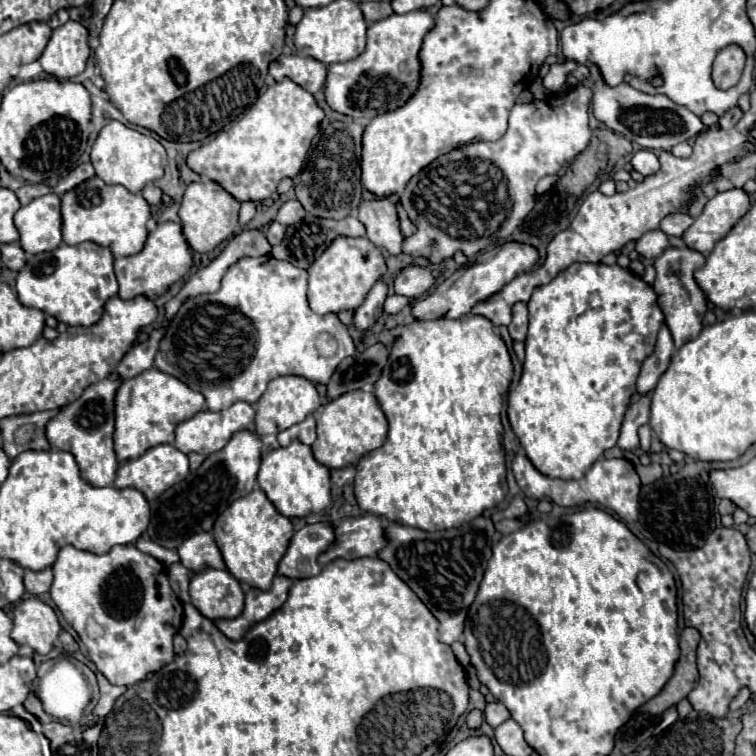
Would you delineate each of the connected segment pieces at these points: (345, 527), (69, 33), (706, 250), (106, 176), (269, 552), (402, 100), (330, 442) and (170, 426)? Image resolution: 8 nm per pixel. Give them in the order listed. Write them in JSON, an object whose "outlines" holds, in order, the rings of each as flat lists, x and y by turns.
{"outlines":[[[376,514,342,520,336,526,336,544,320,556,320,564,326,564,334,558,354,560,364,556,378,556,380,550,388,544,384,528,386,520]],[[68,20,64,26,54,30,40,56,40,66,56,78,74,78,84,72,88,56,88,30,80,22]],[[734,188,726,192,718,192,704,206,702,214,694,220,694,224,686,230,682,240,688,248,702,252,708,256,714,244,724,238,730,228,752,208,750,198,744,190]],[[110,120,98,134,92,152,90,152,92,166,96,176,102,178,106,184,120,184,128,192,142,192,148,182,162,178,164,164,166,164,166,150,158,140,152,136,144,136,118,120]],[[252,490,248,496,238,498,234,504,230,504,216,518,212,528,212,538,222,550,228,572,238,578,238,582,260,588,264,592,272,586,272,580,278,572,278,562,282,560,292,534,292,522,286,516,278,514,262,490]],[[414,10,408,14,392,14,390,18,384,18,380,22,372,22,368,26,368,44,366,50,344,64,330,64,328,66,328,80,324,86,326,102,332,110,352,116,352,118,374,118,392,110,402,108,418,90,420,78,422,78,422,64,420,64,420,48,424,36,434,28,434,18,428,10]],[[352,390,320,408,316,416,316,432,318,438,312,444,314,458,326,468,344,468,350,464,358,464,360,456,384,444,388,422,374,394,364,390]],[[158,368,144,370,142,374,124,380,116,394,116,432,114,450,118,460,132,460,142,456,148,448,158,444,172,444,174,430,180,422,198,414,206,400,200,392,190,390,182,380,160,372]]]}

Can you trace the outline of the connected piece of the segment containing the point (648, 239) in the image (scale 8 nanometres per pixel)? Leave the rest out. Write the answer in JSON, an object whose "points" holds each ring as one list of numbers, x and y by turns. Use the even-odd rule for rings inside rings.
{"points":[[662,230,646,232,636,242,636,252,642,258,658,258,658,254,662,254,662,250,666,250,666,248,668,248,668,236,662,234]]}

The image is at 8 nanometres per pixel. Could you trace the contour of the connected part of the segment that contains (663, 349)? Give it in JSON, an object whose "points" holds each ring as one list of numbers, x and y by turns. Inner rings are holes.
{"points":[[662,326,660,334,658,334,658,342,654,346,654,352,644,360,642,372,640,372,638,382,636,382,640,394,646,394,646,392,654,390,658,378,668,368,668,362,670,362,670,356,672,356,672,348,674,348,672,334,670,334,668,326]]}

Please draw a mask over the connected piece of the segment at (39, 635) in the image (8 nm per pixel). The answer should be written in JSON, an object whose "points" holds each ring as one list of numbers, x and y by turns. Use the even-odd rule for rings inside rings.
{"points":[[36,596,22,600,14,608,12,638,16,644,30,646,38,654,48,654,60,632,62,628,54,610]]}

